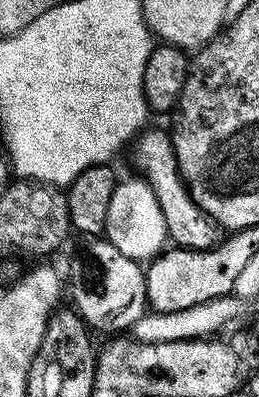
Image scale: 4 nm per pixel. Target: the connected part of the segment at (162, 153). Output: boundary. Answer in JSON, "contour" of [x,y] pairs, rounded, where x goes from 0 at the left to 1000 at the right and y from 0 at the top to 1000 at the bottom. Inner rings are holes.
{"contour":[[[568,320],[525,343],[506,375],[506,406],[541,448],[568,458],[622,521],[637,552],[645,592],[664,620],[699,627],[822,627],[838,615],[838,569],[745,511],[730,481],[691,438],[691,413],[668,380],[660,338],[641,322],[583,325]]]}

